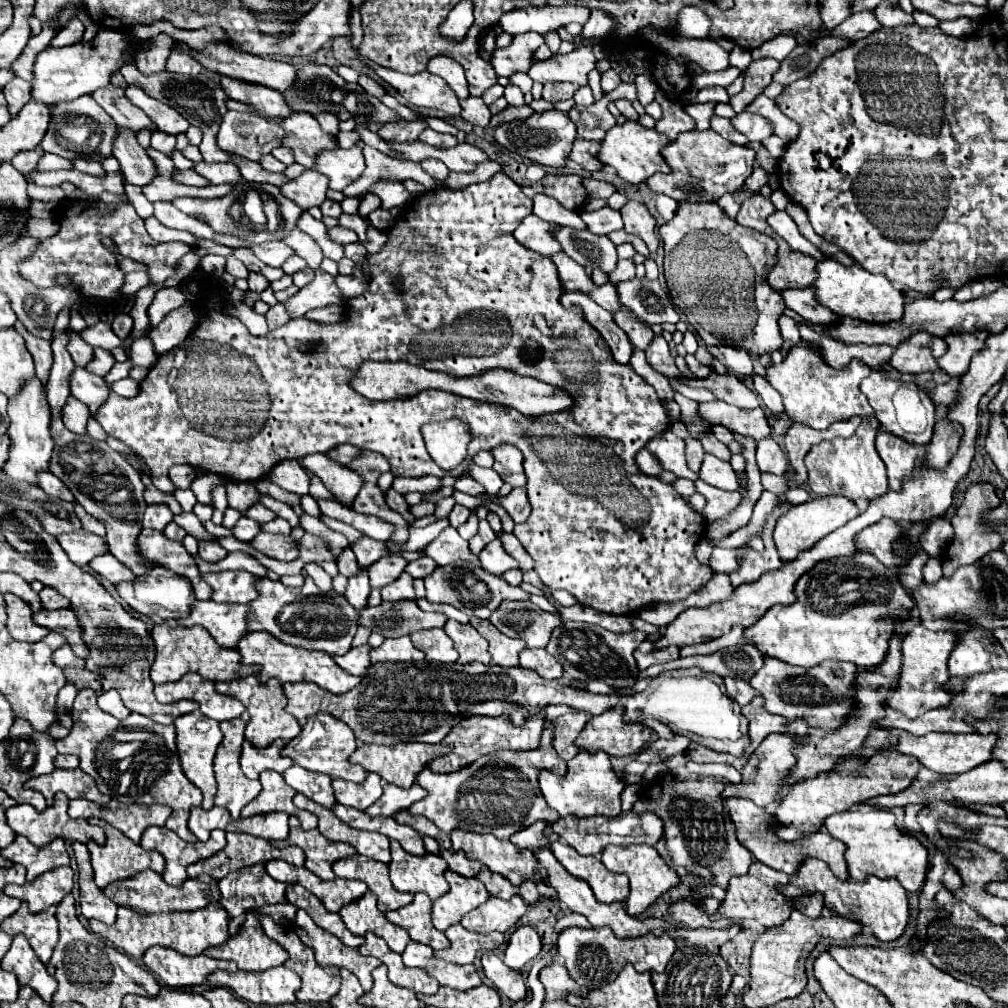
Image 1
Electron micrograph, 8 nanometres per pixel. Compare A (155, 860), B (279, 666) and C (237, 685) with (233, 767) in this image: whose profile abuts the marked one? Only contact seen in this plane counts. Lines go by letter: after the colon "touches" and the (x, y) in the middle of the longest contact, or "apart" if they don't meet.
A: apart
B: apart
C: touches (245, 724)

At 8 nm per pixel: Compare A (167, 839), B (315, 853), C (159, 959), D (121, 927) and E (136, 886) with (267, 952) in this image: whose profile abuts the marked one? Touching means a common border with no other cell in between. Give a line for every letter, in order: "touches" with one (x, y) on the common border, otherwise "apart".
A: apart
B: apart
C: touches (222, 959)
D: touches (215, 945)
E: apart

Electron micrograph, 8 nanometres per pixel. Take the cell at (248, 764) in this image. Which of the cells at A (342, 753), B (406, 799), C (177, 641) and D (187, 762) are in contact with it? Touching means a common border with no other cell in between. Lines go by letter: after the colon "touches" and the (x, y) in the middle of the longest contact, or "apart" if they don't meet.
A: touches (286, 756)
B: apart
C: apart
D: apart

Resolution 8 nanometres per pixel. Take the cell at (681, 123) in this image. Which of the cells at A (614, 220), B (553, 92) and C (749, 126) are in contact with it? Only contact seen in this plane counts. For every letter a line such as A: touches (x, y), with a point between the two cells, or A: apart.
A: apart
B: apart
C: apart

